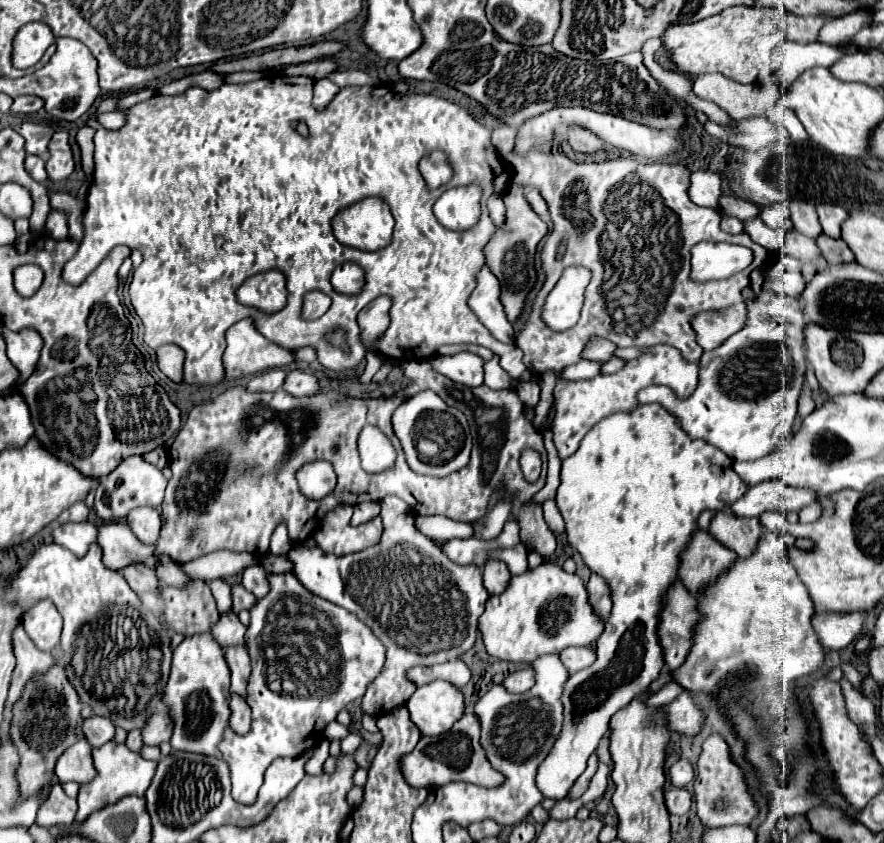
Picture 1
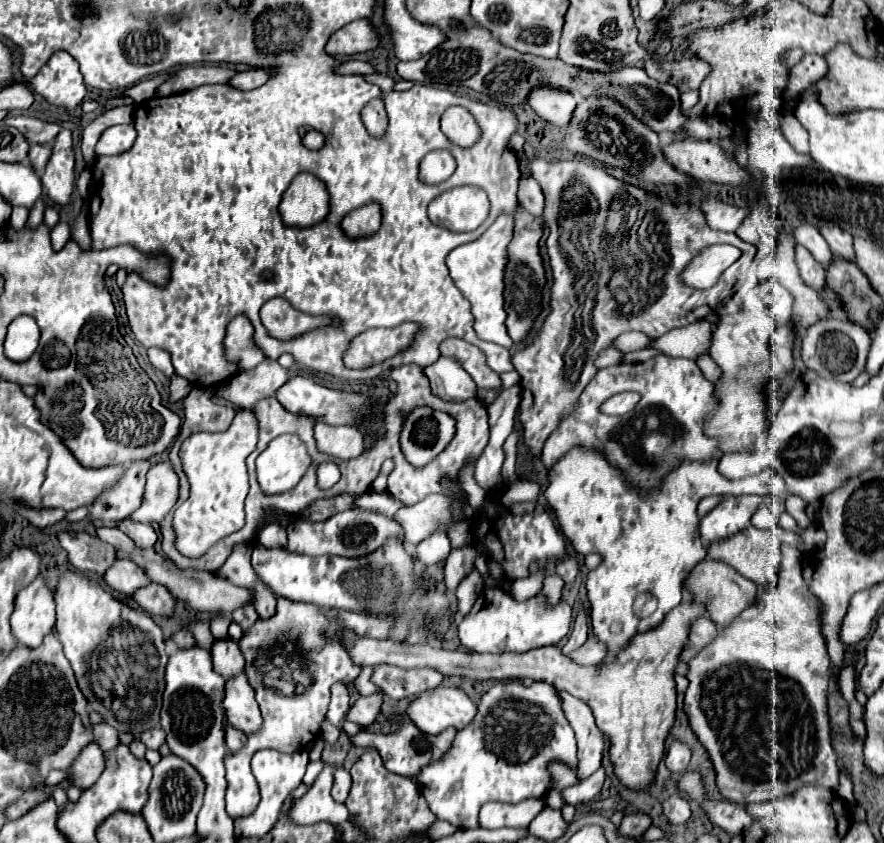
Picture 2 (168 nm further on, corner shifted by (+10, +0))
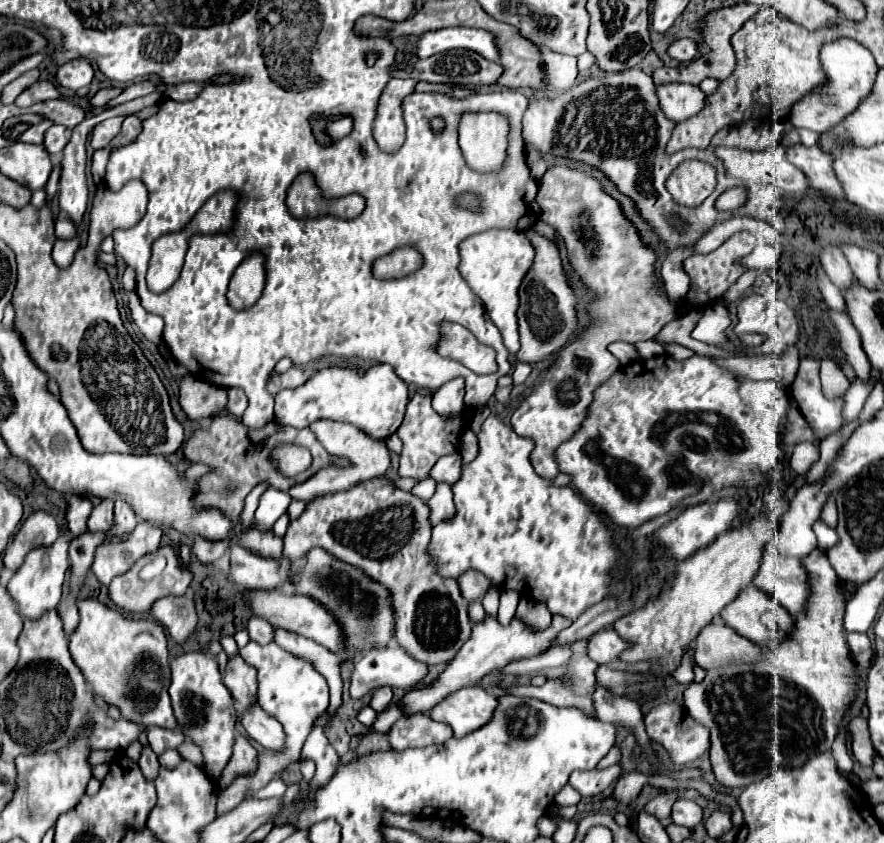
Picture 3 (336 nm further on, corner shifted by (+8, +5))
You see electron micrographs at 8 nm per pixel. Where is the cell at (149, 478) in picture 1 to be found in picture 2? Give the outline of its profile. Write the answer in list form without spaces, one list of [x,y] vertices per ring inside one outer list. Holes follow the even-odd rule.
[[[148,460],[126,464],[126,470],[124,470],[120,482],[116,482],[116,486],[110,486],[108,490],[104,490],[104,494],[100,494],[100,498],[96,498],[96,502],[92,502],[86,520],[88,522],[100,520],[104,524],[110,524],[110,522],[124,520],[134,510],[138,510],[142,504],[146,474],[148,474],[150,466],[152,464]]]

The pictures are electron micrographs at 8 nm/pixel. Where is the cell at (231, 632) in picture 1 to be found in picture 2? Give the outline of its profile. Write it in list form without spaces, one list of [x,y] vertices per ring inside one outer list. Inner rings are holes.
[[[216,638],[212,644],[212,664],[218,674],[230,678],[244,672],[244,656],[232,638]]]

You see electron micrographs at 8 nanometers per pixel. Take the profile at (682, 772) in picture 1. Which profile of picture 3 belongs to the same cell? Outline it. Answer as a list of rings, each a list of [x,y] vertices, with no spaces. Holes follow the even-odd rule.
[[[664,701],[664,703],[656,705],[656,707],[652,707],[644,717],[644,725],[646,725],[646,733],[648,733],[650,741],[658,743],[668,753],[668,759],[674,765],[688,765],[688,763],[696,761],[696,759],[700,759],[710,749],[710,729],[706,729],[704,725],[694,721],[674,701]]]

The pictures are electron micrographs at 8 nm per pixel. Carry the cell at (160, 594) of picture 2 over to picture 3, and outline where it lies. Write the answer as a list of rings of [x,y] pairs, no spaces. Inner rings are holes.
[[[190,595],[184,597],[164,597],[154,603],[152,617],[166,627],[168,635],[178,643],[186,643],[198,625],[198,615]]]

